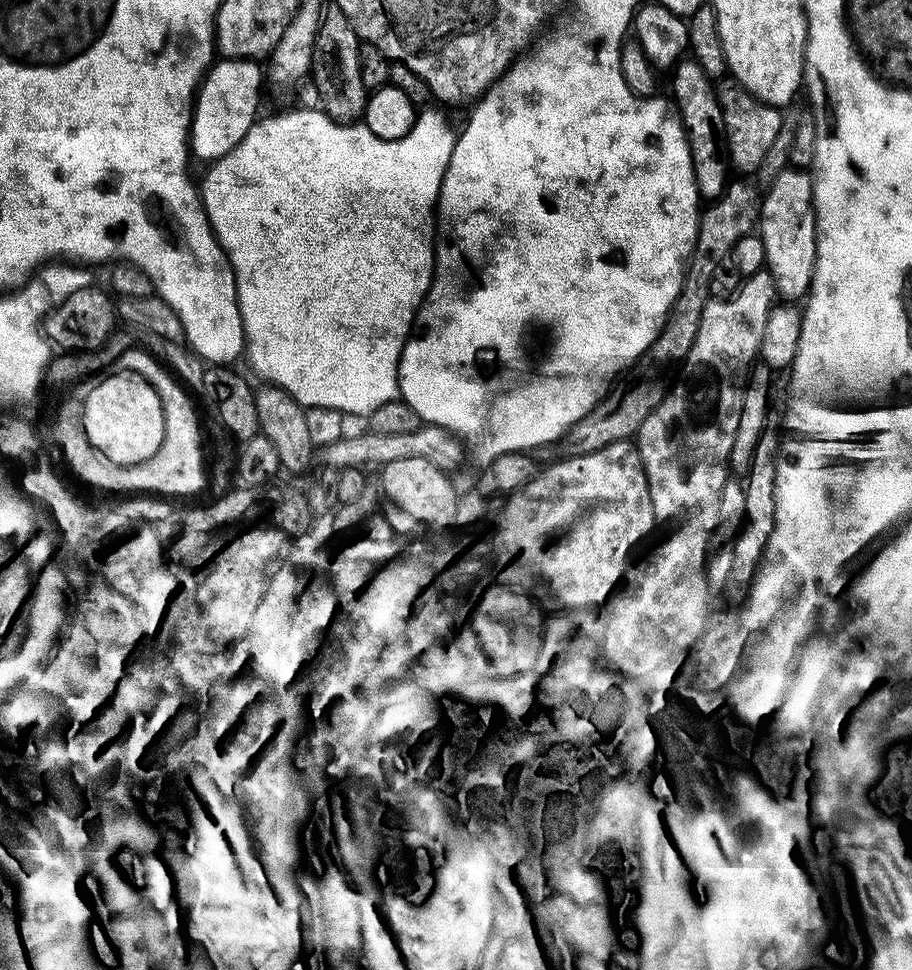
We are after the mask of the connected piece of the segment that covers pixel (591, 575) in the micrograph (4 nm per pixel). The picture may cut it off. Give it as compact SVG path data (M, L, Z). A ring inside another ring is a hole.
M626 440L585 456L560 458L545 472L544 469L537 471L530 483L511 493L507 500L502 527L503 543L508 543L509 550L525 564L521 565L529 573L535 574L545 585L548 583L556 588L560 595L559 603L569 604L564 605L569 609L596 610L607 605L604 603L627 578L632 559L636 556L636 547L651 534L652 528L657 527L642 458L637 445Z

